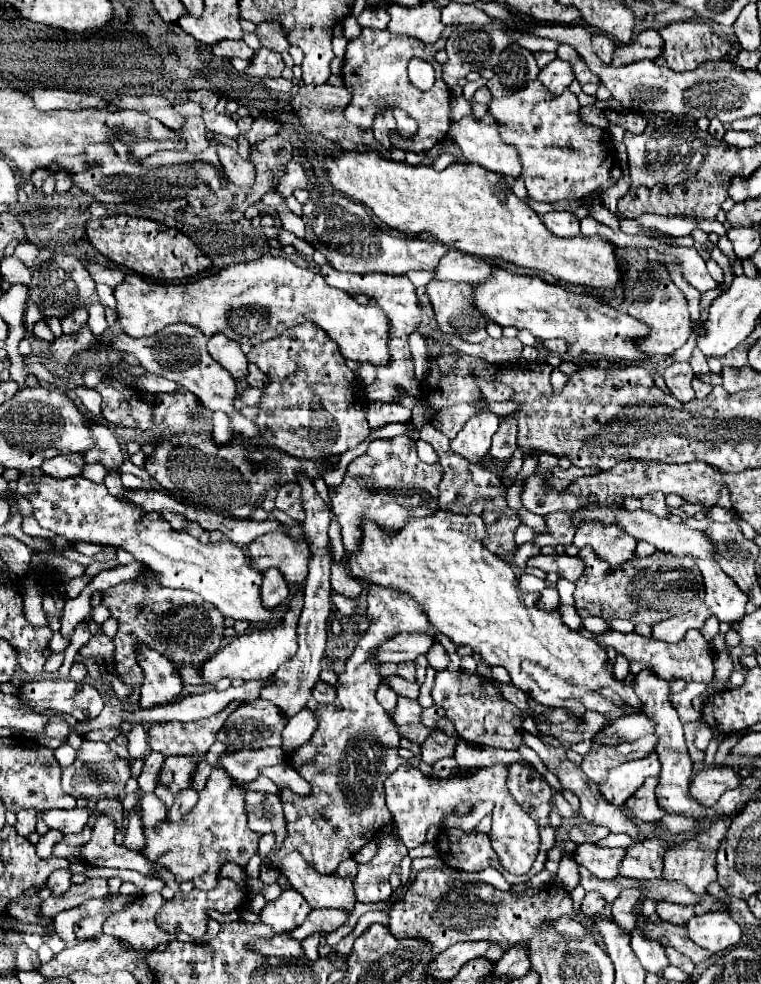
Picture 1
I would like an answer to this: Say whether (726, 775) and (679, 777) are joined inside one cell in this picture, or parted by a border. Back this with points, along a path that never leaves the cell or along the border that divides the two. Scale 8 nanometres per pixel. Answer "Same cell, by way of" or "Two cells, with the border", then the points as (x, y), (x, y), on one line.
Two cells, with the border (694, 773), (692, 780), (690, 780), (690, 794), (696, 799), (696, 802), (706, 807), (720, 803), (724, 792), (727, 792), (729, 789), (740, 787)

